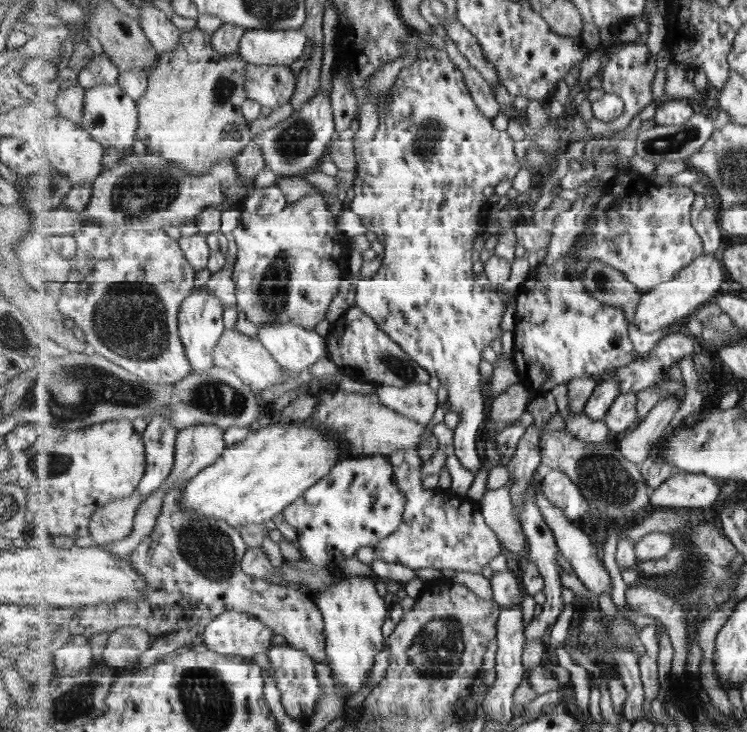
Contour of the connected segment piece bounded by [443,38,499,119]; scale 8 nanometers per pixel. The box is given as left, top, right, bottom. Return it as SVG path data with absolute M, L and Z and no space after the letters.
M448 38L444 41L444 50L449 54L451 62L455 62L459 66L459 70L463 72L465 84L471 92L473 102L477 104L477 108L487 116L487 118L494 118L499 112L499 105L495 101L492 88L487 80L479 73L464 55L458 50L456 44Z

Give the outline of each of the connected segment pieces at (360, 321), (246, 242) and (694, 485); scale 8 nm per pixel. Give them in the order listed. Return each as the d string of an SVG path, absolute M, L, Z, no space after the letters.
M353 304L331 326L327 338L327 356L337 367L337 370L351 379L361 383L369 383L375 387L425 384L429 382L429 371L425 370L405 352L399 343L395 342L389 334L360 306Z
M313 189L309 195L290 202L283 212L276 215L259 215L242 211L237 227L231 232L238 251L232 277L236 284L237 306L254 325L297 324L307 330L316 330L327 318L329 304L339 295L347 271L349 238L337 228L335 213L330 209L329 199L321 189Z
M698 473L674 474L651 492L653 509L711 508L719 500L721 482Z

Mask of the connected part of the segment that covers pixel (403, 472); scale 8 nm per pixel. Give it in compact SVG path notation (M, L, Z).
M402 451L390 455L395 475L400 484L400 490L406 495L407 505L405 507L404 520L399 529L388 538L381 540L374 549L374 557L387 562L401 563L411 568L435 568L443 574L450 575L454 571L481 573L485 566L499 554L505 553L504 546L497 537L495 531L488 526L481 510L481 502L475 503L469 496L455 494L453 490L425 490L421 468L423 460L419 458L416 451Z

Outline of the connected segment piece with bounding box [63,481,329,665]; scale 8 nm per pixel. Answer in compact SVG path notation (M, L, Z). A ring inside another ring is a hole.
M190 482L178 484L178 486L173 484L174 488L170 488L168 494L164 496L163 511L156 521L153 533L145 538L145 541L141 542L130 556L135 569L141 571L147 579L146 598L137 603L126 601L79 609L75 611L75 617L71 619L71 623L67 624L63 635L82 635L90 638L99 632L110 634L130 624L147 631L154 638L177 630L191 630L191 628L199 628L202 634L205 628L220 614L227 611L239 611L255 615L271 627L275 634L283 636L288 644L297 647L297 650L305 650L307 654L313 656L315 662L329 665L329 655L325 649L327 641L325 641L324 614L317 607L311 594L308 591L295 591L279 584L273 584L263 577L253 577L253 575L247 574L241 566L241 560L243 560L248 546L242 538L240 530L215 518L206 518L201 514L196 514L192 509L185 509L186 506L182 504L182 501L184 500L184 491Z

